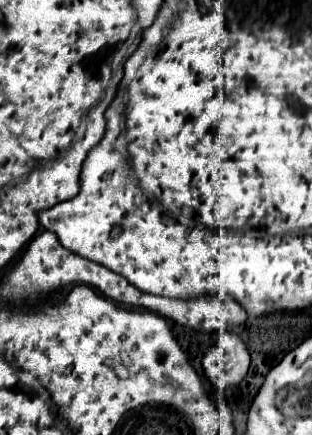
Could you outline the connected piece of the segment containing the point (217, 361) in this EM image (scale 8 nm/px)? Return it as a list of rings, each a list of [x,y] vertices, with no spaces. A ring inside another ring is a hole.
[[[219,334],[203,356],[207,378],[217,390],[239,384],[249,370],[249,352],[237,334]]]

